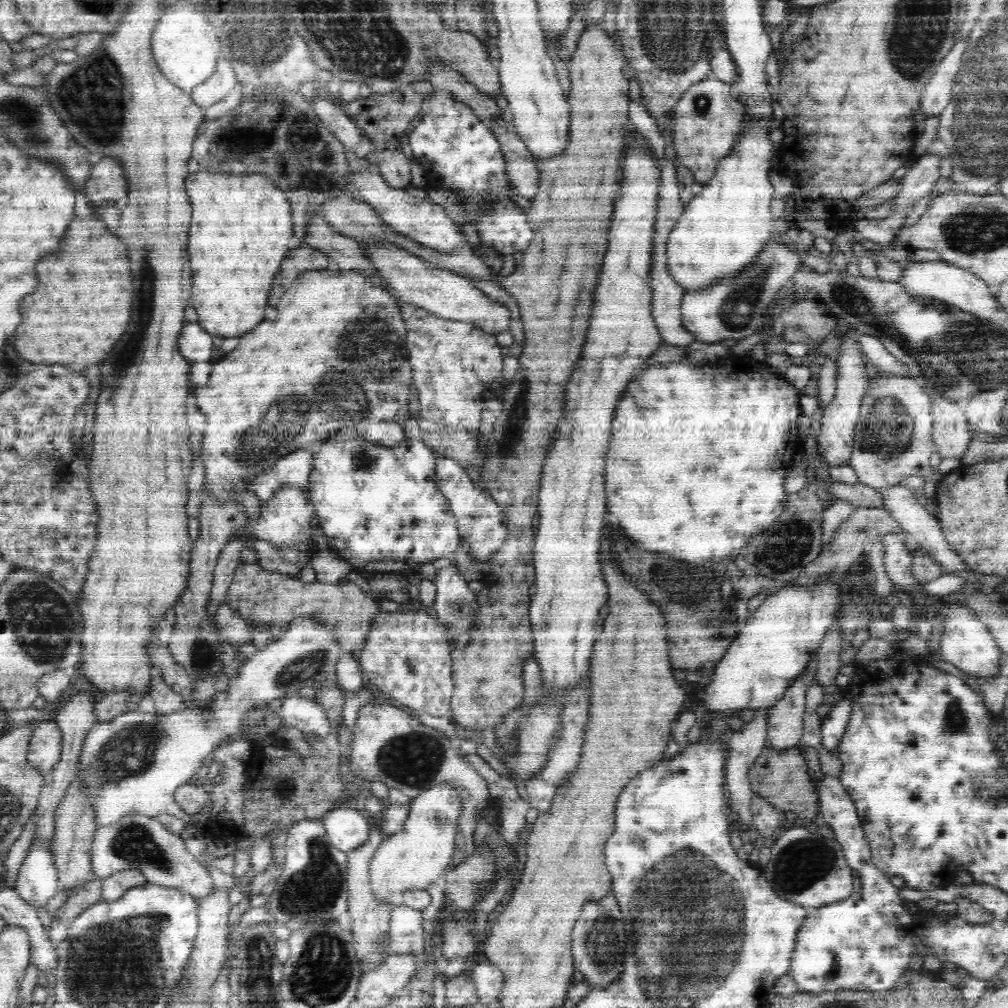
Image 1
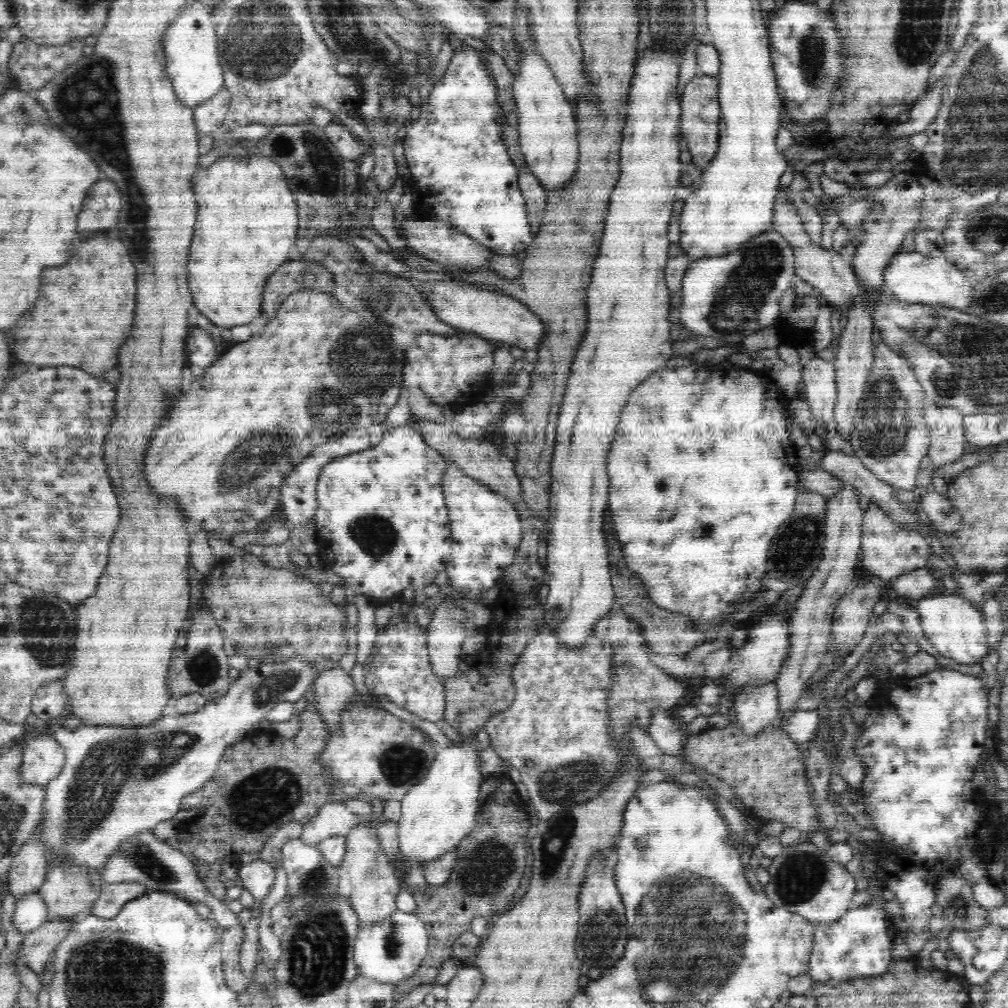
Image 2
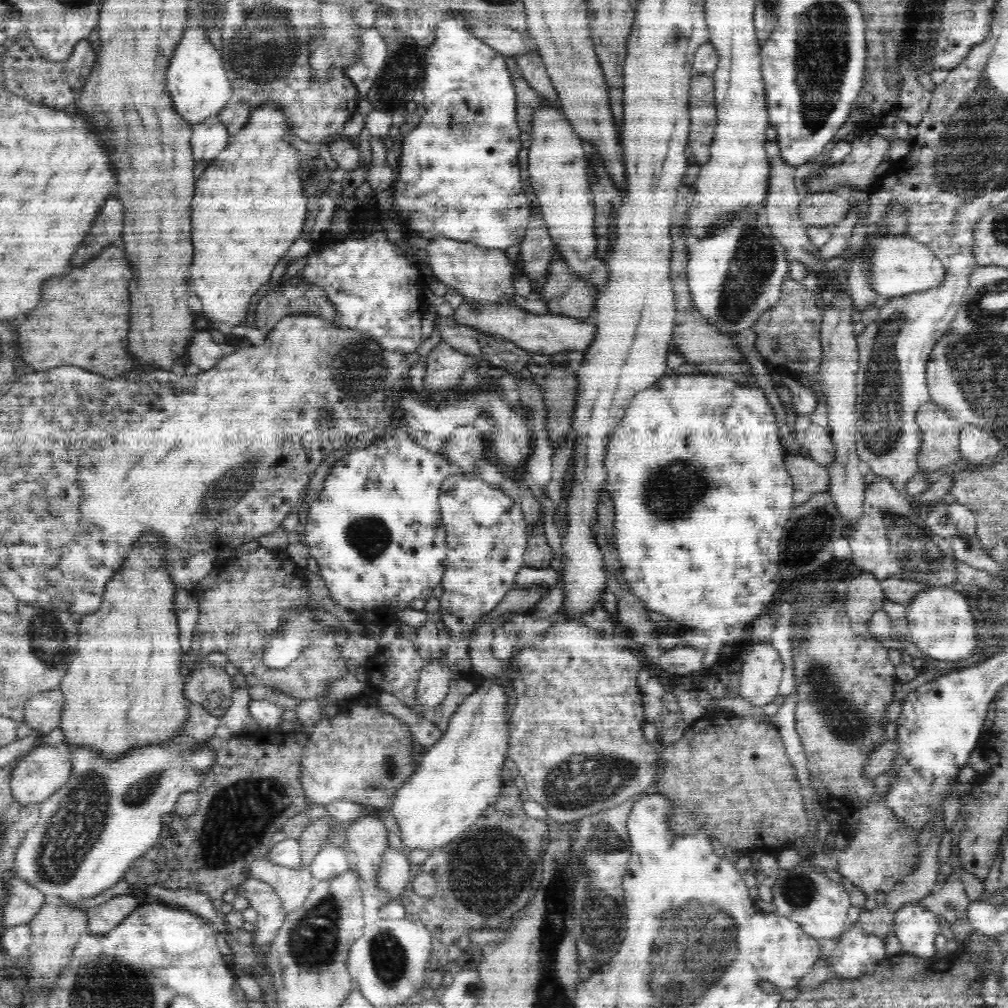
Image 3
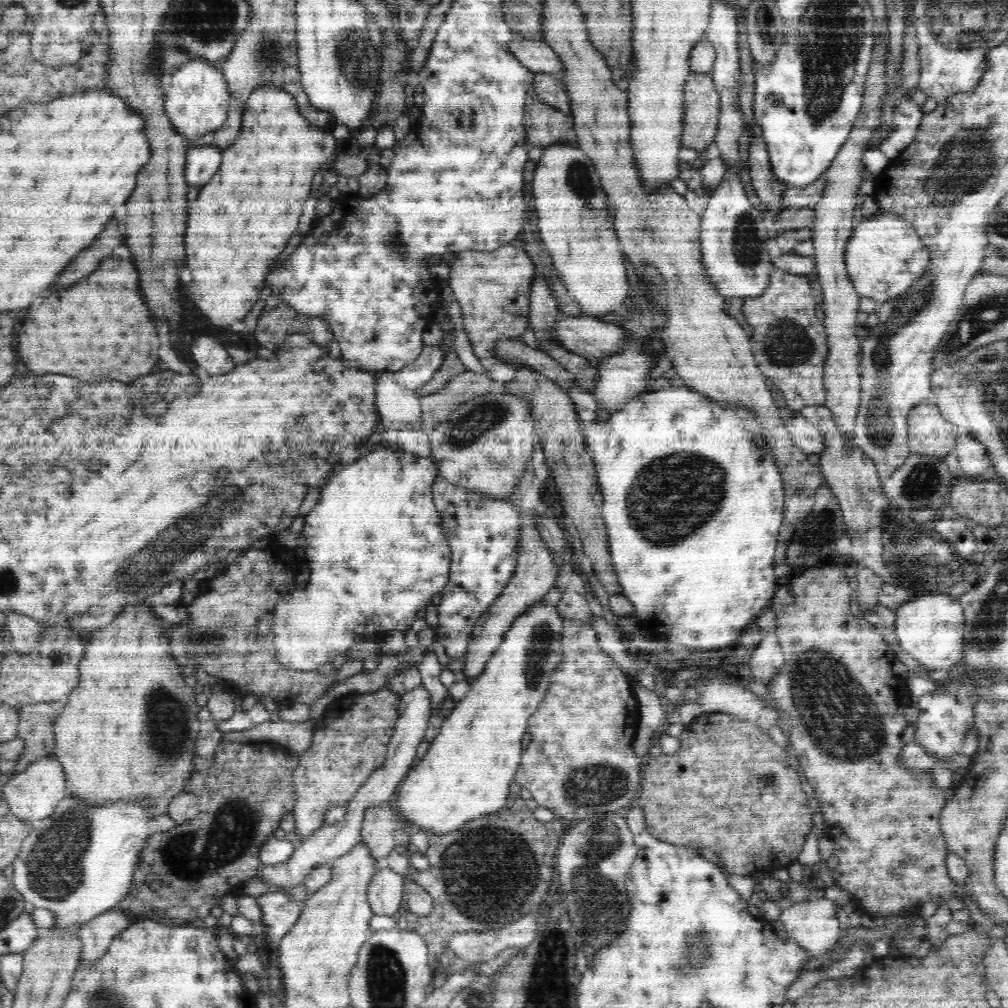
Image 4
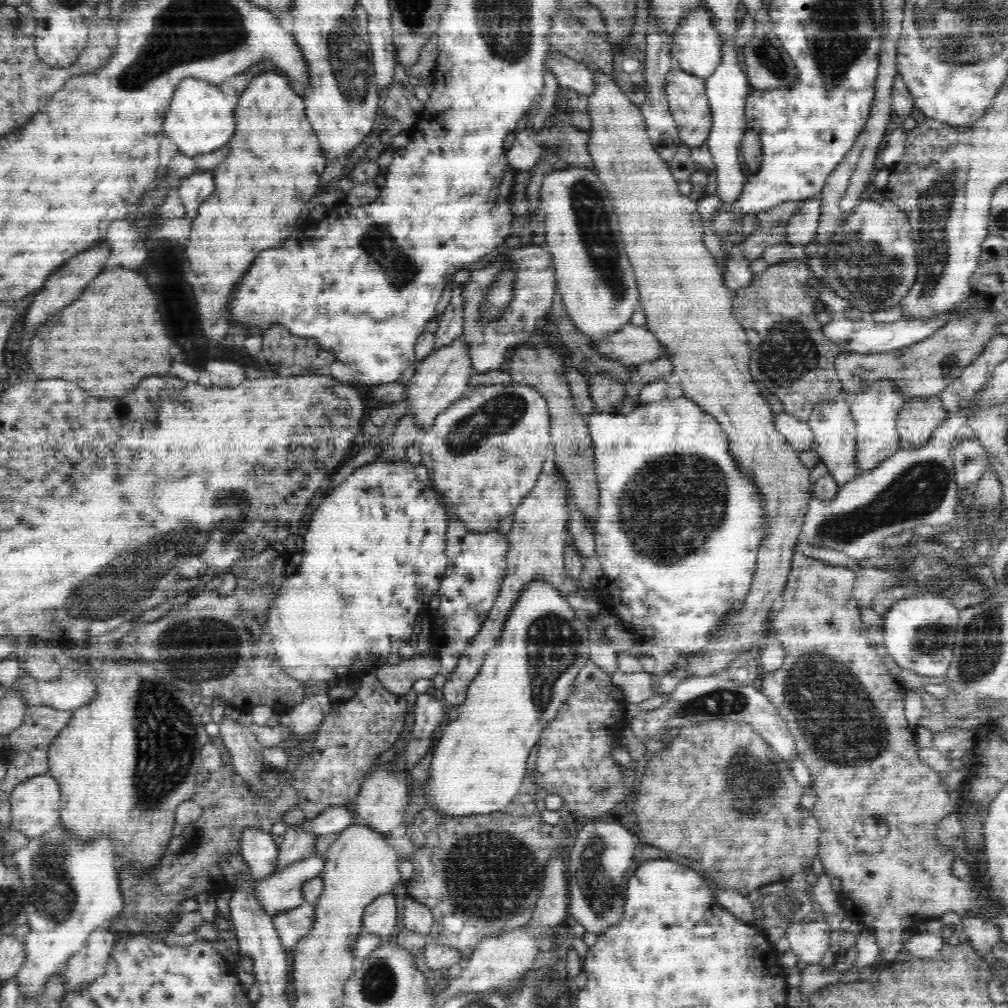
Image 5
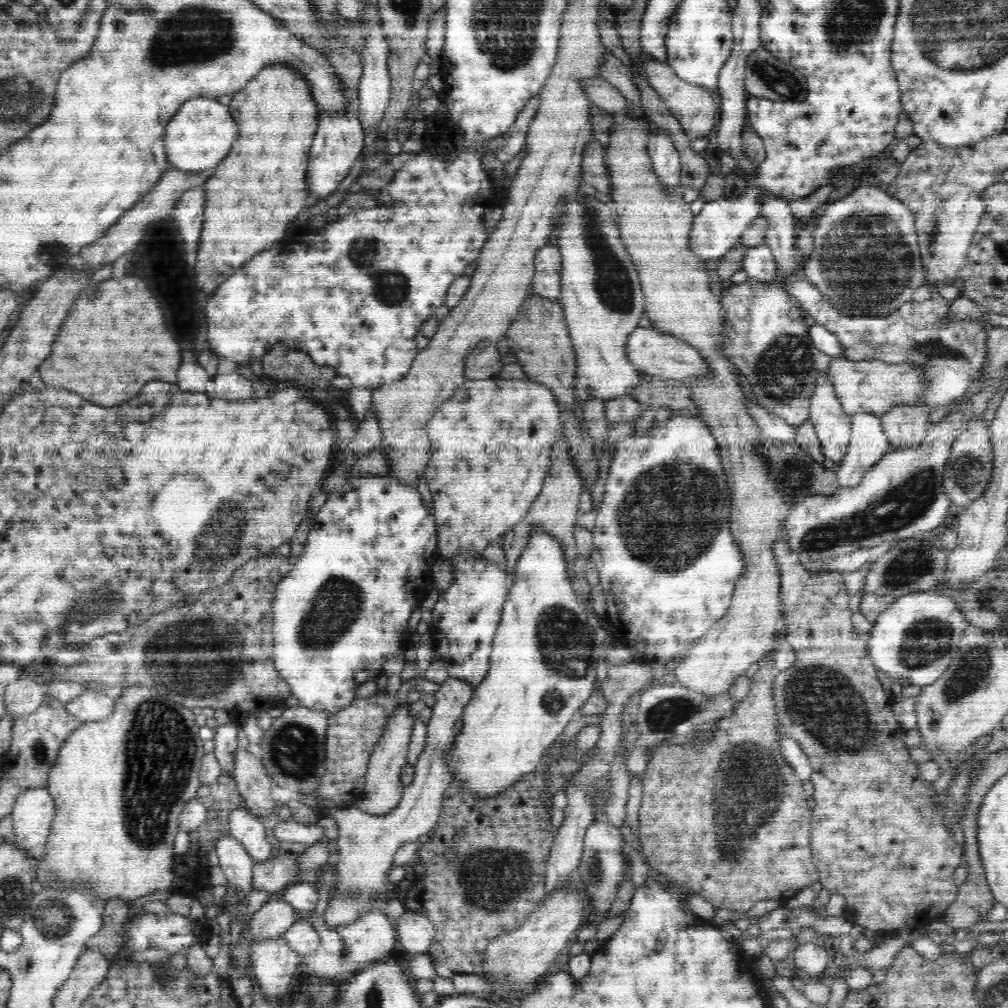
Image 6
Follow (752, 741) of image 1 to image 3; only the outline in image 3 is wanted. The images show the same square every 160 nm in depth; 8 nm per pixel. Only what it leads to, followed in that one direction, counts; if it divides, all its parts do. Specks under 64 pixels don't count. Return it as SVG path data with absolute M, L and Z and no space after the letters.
M759 642L743 662L740 696L758 710L770 704L778 696L783 670L779 652L770 642Z

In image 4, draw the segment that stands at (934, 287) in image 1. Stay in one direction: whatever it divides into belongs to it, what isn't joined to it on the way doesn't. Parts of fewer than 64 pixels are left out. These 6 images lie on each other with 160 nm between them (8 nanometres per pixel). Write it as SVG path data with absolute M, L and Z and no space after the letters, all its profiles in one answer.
M880 212L864 218L853 230L844 251L844 263L856 292L877 304L906 292L931 268L927 246L912 225L902 217Z

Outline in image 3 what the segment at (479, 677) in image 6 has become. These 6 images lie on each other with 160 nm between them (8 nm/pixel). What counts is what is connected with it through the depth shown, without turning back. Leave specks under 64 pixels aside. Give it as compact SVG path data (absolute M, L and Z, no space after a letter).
M456 474L446 478L439 494L441 522L447 530L449 553L442 579L443 594L439 598L440 617L448 630L448 641L468 641L473 630L494 610L508 590L515 588L516 574L524 568L527 549L527 526L522 507L501 489L494 488L471 475Z

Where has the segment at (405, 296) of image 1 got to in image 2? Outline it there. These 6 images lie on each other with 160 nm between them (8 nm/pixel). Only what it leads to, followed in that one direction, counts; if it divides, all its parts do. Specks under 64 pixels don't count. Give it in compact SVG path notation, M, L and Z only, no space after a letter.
M450 282L420 284L420 290L430 290L434 313L438 315L438 319L454 328L468 330L508 347L522 348L524 351L534 351L543 335L543 326L537 316L525 304L502 292L458 288Z

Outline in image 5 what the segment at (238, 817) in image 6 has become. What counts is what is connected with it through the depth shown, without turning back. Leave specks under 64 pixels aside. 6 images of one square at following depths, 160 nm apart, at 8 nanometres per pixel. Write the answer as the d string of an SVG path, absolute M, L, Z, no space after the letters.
M258 829L244 830L242 838L242 860L250 869L251 876L262 880L275 872L280 846L270 832Z

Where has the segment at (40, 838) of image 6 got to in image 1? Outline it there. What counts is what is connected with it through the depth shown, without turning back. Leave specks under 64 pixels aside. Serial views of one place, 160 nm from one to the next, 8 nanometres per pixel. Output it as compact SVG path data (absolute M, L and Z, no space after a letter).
M38 722L31 734L28 763L38 767L42 774L48 774L61 760L62 733L56 722Z

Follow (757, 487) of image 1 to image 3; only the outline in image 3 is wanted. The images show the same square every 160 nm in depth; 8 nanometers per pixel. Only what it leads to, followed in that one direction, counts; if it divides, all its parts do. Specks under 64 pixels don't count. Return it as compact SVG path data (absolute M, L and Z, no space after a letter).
M674 376L674 378L660 378L660 382L653 383L646 390L640 390L636 393L636 396L632 398L630 404L625 411L624 418L620 421L620 424L616 426L615 430L611 434L610 444L607 446L607 456L604 461L604 465L607 467L607 484L606 494L607 497L613 501L613 513L614 513L614 538L615 547L617 550L617 560L621 564L623 577L627 582L627 586L630 588L633 594L636 594L638 598L644 603L644 607L648 611L659 612L661 615L673 619L679 624L684 626L692 626L692 628L698 628L698 630L720 630L724 634L724 642L734 642L740 632L736 630L746 630L746 625L751 624L758 616L761 616L766 612L776 600L778 593L780 592L780 583L783 578L780 577L778 572L778 560L779 560L779 544L781 536L783 535L784 527L787 525L788 520L793 514L793 492L795 487L793 486L793 478L786 467L786 452L782 450L782 444L780 444L780 438L778 438L778 428L774 424L774 414L772 414L773 408L770 408L768 400L764 398L764 392L762 388L744 388L740 386L738 382L734 382L734 379L730 378L714 378L714 376Z

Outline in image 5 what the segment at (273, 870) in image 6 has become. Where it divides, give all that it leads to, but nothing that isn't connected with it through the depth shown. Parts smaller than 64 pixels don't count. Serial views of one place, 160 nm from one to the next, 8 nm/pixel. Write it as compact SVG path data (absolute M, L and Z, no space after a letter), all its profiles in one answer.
M301 823L288 826L283 835L278 854L278 862L275 864L276 869L286 868L294 862L300 862L315 852L316 835L308 834L299 828Z

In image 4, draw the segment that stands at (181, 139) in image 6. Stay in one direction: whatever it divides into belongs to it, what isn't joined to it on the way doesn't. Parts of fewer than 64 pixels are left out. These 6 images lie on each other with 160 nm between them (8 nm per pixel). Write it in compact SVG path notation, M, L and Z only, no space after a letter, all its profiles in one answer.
M192 57L182 63L172 75L165 93L165 111L180 135L188 140L202 137L224 126L229 116L231 91L224 74L214 63L203 57Z

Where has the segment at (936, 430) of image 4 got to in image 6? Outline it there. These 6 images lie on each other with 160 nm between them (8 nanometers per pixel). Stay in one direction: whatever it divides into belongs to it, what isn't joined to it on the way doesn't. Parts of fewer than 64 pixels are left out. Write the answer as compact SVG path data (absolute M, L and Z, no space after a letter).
M896 405L890 408L888 412L881 415L881 423L884 434L888 436L891 446L894 449L903 449L904 447L917 447L924 438L927 437L929 428L929 415L933 412L926 411L923 406L914 405Z

